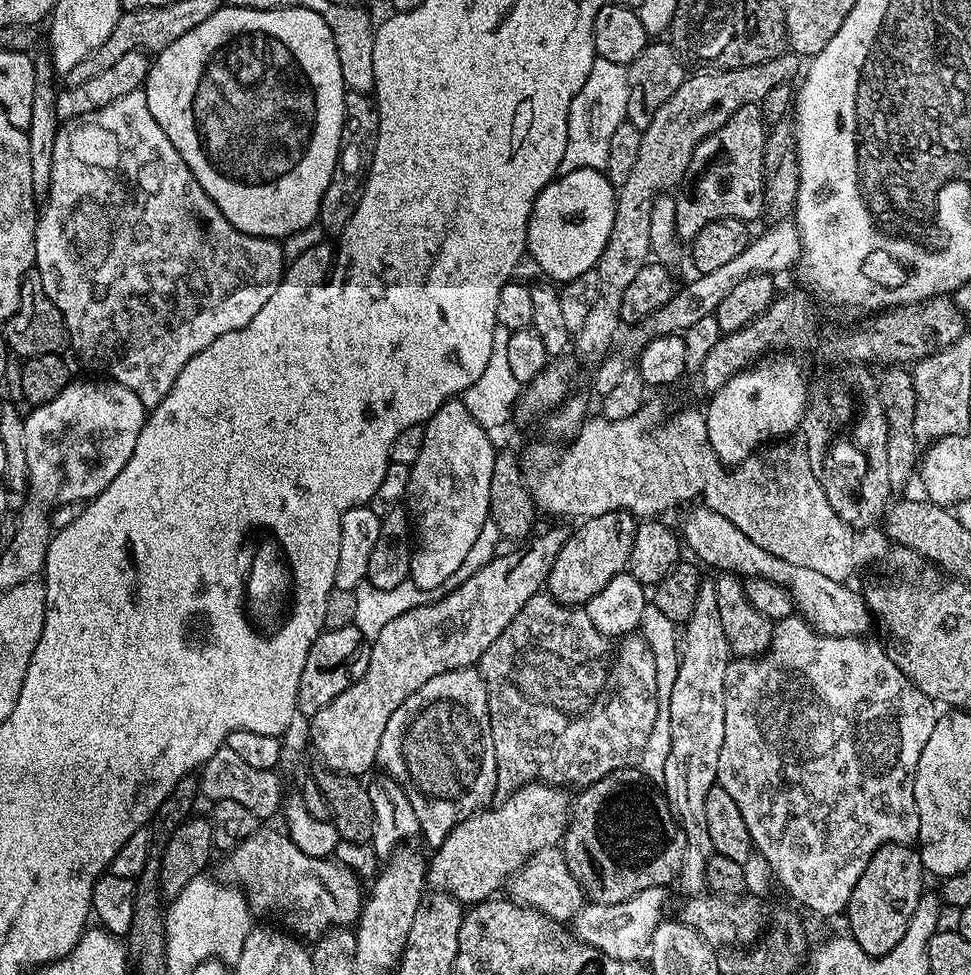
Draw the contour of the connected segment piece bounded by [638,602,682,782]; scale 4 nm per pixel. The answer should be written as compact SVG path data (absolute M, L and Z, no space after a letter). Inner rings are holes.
M651 602L645 603L639 631L654 654L654 686L658 698L658 718L654 718L654 730L650 730L650 738L646 738L646 746L640 755L638 767L649 780L656 782L666 770L666 758L670 758L670 693L674 690L674 681L678 679L682 640L678 635L678 625L670 622L670 618L666 618L666 614L662 614L662 610L658 610L658 606L654 606Z

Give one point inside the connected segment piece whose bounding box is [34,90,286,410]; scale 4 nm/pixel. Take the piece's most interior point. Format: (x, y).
(138, 259)

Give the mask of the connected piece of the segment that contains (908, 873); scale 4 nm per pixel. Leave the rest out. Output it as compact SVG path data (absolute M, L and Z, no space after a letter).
M895 842L884 844L870 858L866 870L862 870L862 878L858 878L850 894L846 909L847 931L867 956L879 958L890 954L890 950L902 942L910 914L914 914L914 906L918 906L926 891L924 879L924 863L915 847Z

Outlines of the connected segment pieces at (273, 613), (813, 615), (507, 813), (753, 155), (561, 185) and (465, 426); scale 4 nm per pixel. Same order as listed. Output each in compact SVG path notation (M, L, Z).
M248 524L248 528L240 532L236 580L240 580L240 592L232 592L232 596L236 596L236 600L232 600L232 608L236 608L236 616L248 624L248 632L252 632L252 636L260 636L260 640L272 640L272 636L280 636L280 632L288 628L292 612L296 612L296 568L292 568L292 556L288 556L288 548L284 548L284 540L280 540L280 532L276 532L272 524Z
M699 506L684 520L683 541L686 548L697 556L701 565L709 564L723 572L735 572L741 578L753 576L766 578L778 586L788 589L792 595L795 611L803 616L816 631L827 636L863 637L864 631L874 624L874 617L869 609L868 601L847 583L826 578L826 574L818 574L818 570L809 570L806 566L794 566L794 562L786 562L778 558L778 554L770 554L770 550L762 550L755 542L750 542L730 518L718 514L710 507Z
M533 782L524 784L517 792L512 792L503 797L497 808L489 807L481 810L460 821L455 828L449 832L448 837L435 849L432 856L432 865L426 868L426 880L429 885L438 886L439 891L448 893L461 905L471 906L479 904L482 900L495 897L496 892L505 887L512 875L520 871L529 860L533 859L543 848L559 842L566 836L566 829L570 824L570 796L563 787Z
M754 103L741 106L719 130L696 145L690 165L692 185L690 180L684 200L676 201L676 234L681 241L691 241L702 226L722 218L745 222L761 219L764 210L764 143L767 138L761 105Z
M598 168L557 175L537 194L528 223L526 252L536 259L549 281L567 282L595 269L612 233L617 195L617 189Z
M463 399L445 402L423 425L422 454L412 463L408 476L408 492L412 495L411 515L414 517L414 547L412 549L411 583L421 590L440 588L464 563L490 520L490 478L494 478L494 458L497 445L492 445L489 429L471 416Z

